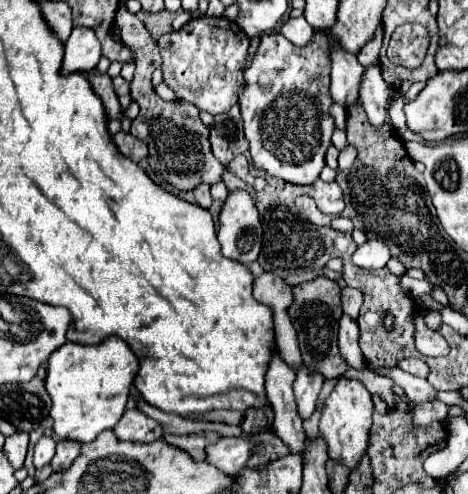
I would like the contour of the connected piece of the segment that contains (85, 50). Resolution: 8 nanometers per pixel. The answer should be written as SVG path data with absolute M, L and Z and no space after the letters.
M75 27L65 43L65 55L61 63L61 75L71 75L75 71L91 71L101 57L101 43L95 33L85 27Z

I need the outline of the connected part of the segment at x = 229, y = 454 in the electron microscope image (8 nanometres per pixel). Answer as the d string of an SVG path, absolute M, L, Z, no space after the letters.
M225 437L209 445L205 461L211 465L217 465L219 471L231 475L231 473L241 471L247 465L247 459L251 457L251 453L253 453L253 443L245 439Z

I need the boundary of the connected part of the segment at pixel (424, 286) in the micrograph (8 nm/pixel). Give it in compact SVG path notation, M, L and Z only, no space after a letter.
M403 275L403 277L401 277L401 289L403 289L407 295L413 295L415 299L421 297L423 293L431 293L431 285L429 285L427 281L411 279L409 275Z

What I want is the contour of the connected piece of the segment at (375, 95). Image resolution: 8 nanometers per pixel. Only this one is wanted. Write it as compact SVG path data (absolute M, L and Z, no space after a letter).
M379 65L365 67L365 73L361 77L359 87L359 99L363 103L363 109L369 117L371 125L381 125L385 119L385 101L391 93L391 87L383 83L383 77L379 73Z

